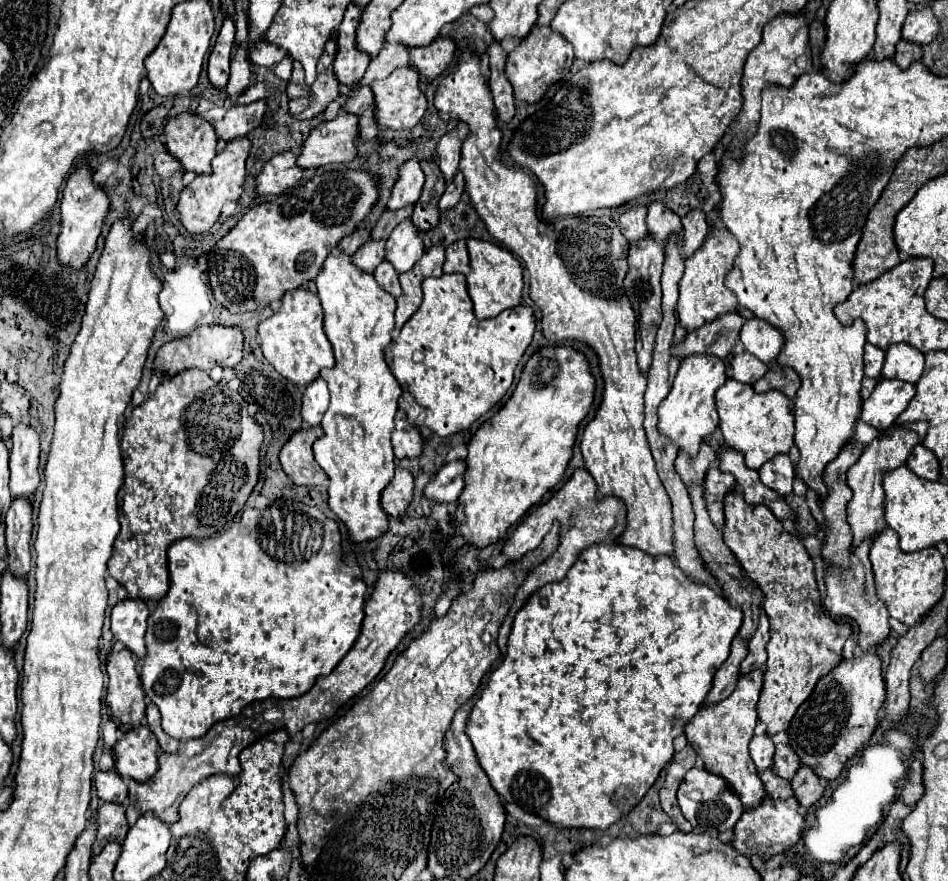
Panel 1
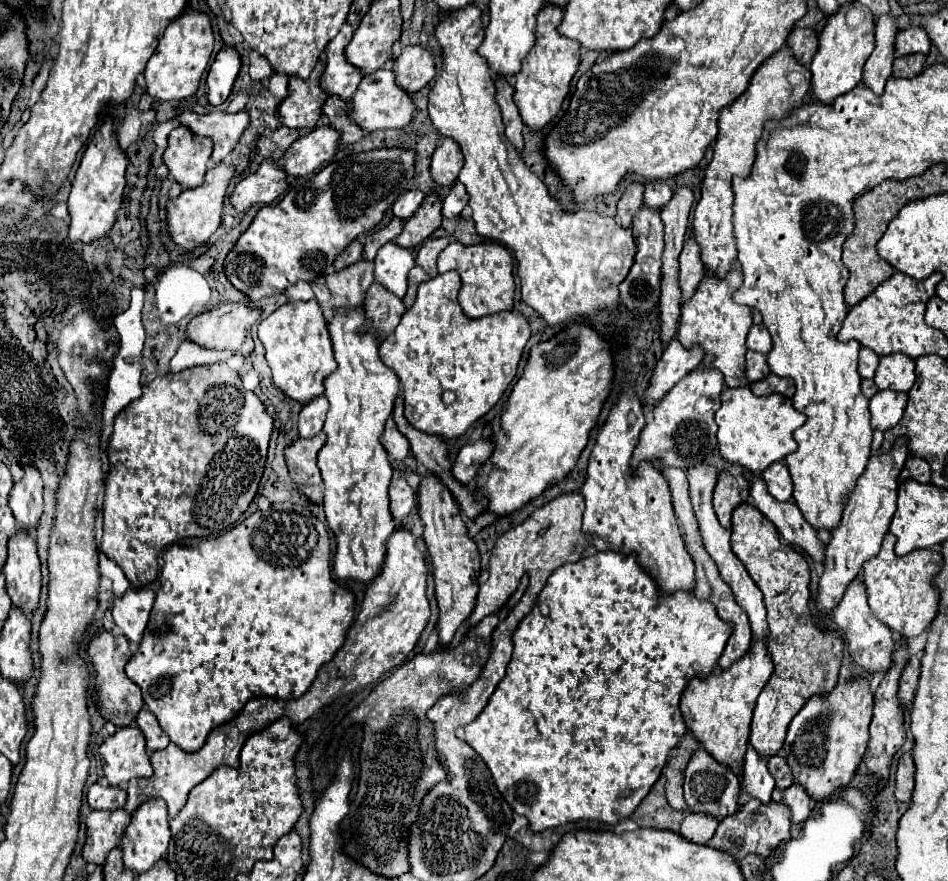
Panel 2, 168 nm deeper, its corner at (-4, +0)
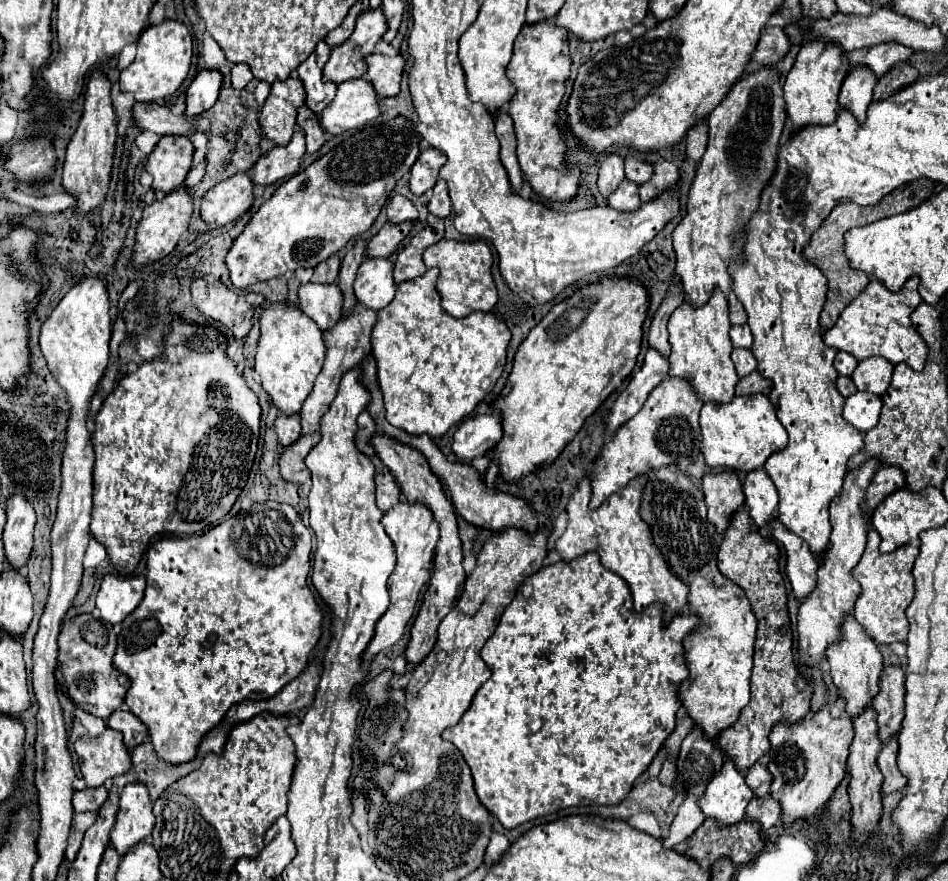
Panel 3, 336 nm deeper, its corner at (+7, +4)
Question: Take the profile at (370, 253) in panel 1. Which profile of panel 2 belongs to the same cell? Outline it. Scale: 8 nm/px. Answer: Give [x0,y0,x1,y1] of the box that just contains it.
[327,259,373,309]

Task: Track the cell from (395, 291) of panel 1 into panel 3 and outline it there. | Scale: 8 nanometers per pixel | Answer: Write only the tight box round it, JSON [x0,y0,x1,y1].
[300,305,376,435]

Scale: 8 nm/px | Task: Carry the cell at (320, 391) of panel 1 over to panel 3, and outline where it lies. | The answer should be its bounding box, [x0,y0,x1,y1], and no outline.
[274,415,300,447]

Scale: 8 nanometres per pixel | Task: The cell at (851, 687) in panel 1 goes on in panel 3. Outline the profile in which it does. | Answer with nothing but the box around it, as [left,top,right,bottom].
[768,699,854,827]

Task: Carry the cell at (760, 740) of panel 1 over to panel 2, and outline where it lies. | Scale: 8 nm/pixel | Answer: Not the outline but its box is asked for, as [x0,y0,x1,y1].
[741,745,775,803]

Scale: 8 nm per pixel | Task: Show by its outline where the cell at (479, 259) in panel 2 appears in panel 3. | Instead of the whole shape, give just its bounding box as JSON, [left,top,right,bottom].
[424,239,496,317]

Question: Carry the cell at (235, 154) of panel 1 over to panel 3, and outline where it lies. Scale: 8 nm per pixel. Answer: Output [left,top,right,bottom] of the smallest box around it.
[128,187,194,271]

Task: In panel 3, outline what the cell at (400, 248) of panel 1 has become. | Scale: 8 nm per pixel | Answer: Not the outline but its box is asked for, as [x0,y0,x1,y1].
[354,259,396,311]

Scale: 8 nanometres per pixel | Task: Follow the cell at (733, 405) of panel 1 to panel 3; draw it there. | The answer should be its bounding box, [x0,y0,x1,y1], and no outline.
[700,395,788,473]

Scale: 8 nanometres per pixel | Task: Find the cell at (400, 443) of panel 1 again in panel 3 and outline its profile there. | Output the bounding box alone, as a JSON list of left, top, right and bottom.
[354,411,376,457]

